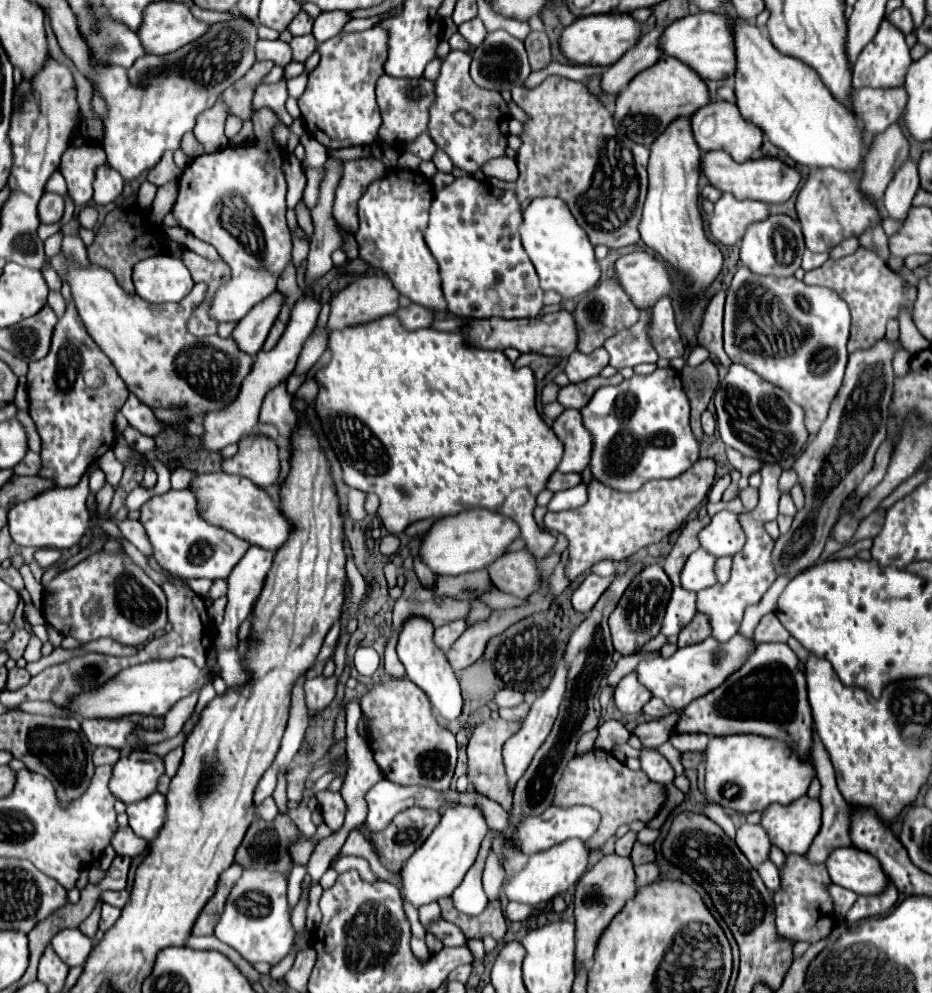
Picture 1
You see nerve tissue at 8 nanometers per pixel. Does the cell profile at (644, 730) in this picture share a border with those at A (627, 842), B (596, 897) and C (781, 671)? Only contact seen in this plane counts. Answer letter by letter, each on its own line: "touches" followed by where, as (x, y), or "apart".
A: apart
B: apart
C: touches (678, 721)

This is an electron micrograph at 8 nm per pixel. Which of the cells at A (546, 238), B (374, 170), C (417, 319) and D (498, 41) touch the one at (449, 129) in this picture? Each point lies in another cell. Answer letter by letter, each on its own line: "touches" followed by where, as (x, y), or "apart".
A: apart
B: apart
C: apart
D: touches (473, 79)

